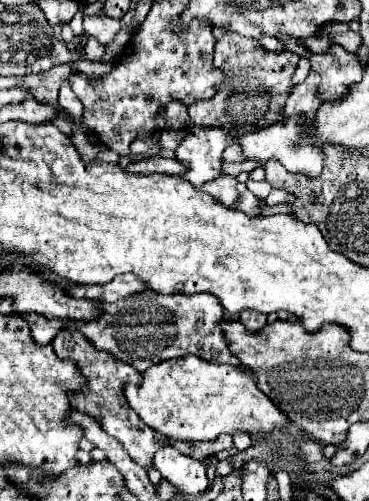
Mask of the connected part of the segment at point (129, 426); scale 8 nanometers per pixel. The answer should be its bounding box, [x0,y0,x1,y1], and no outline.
[51,329,167,469]

